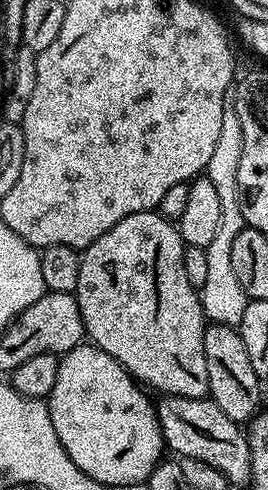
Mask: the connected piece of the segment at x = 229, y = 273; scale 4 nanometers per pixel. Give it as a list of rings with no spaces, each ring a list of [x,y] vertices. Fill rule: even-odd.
[[[227,97],[223,101],[223,126],[219,132],[219,142],[215,144],[211,161],[204,169],[211,185],[215,185],[223,213],[219,216],[219,230],[215,238],[211,245],[204,247],[207,253],[207,281],[199,288],[199,294],[206,320],[228,327],[237,327],[239,321],[243,321],[243,312],[250,301],[249,296],[243,293],[243,285],[239,285],[239,277],[235,277],[235,268],[231,266],[231,241],[235,241],[235,237],[239,237],[247,225],[239,205],[239,157],[243,157],[243,125],[239,125],[239,113],[235,113],[235,101]]]

